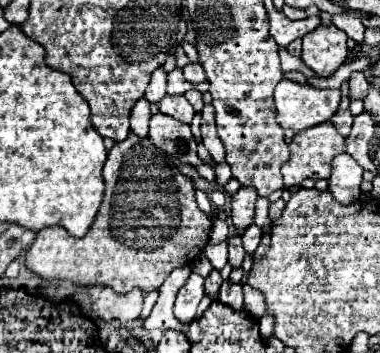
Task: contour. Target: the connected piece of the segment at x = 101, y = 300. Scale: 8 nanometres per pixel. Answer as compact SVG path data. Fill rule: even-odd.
M103 288L101 296L93 302L93 318L103 318L107 322L119 320L125 326L129 320L139 318L145 296L147 292L139 292L139 288L133 288L127 294L117 294L113 288Z

